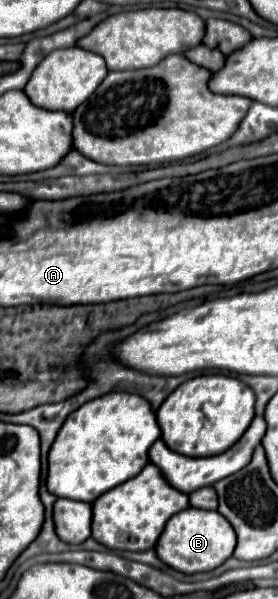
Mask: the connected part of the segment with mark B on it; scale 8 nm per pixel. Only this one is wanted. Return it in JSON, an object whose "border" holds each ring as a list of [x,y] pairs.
{"border":[[[186,508],[168,520],[156,544],[156,554],[170,568],[184,574],[196,574],[218,568],[232,556],[234,546],[236,546],[236,534],[232,530],[232,524],[220,512]]]}

